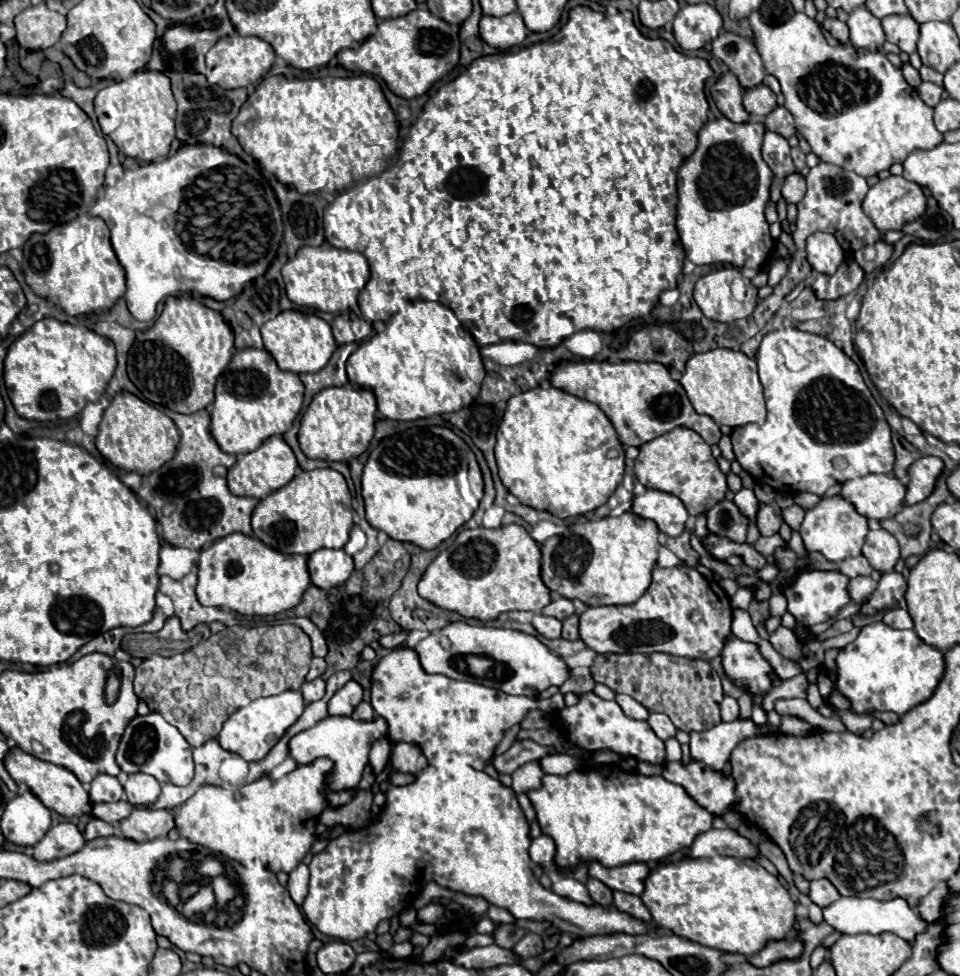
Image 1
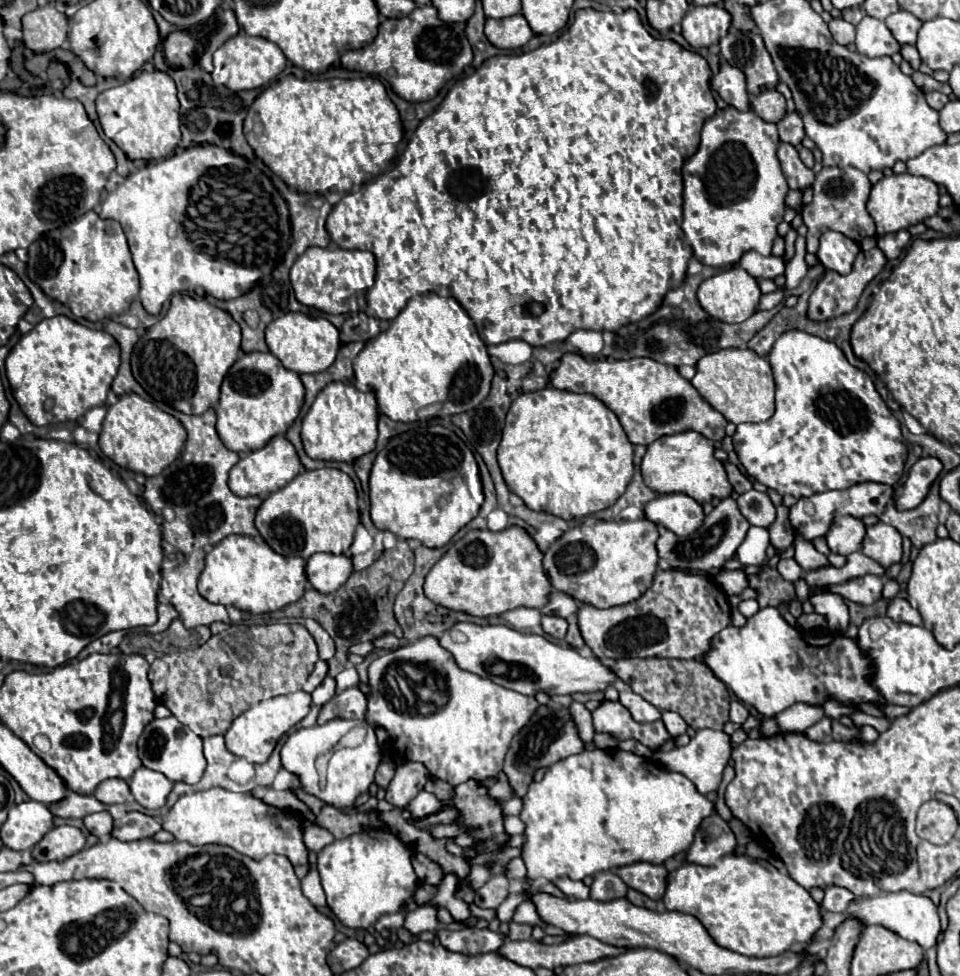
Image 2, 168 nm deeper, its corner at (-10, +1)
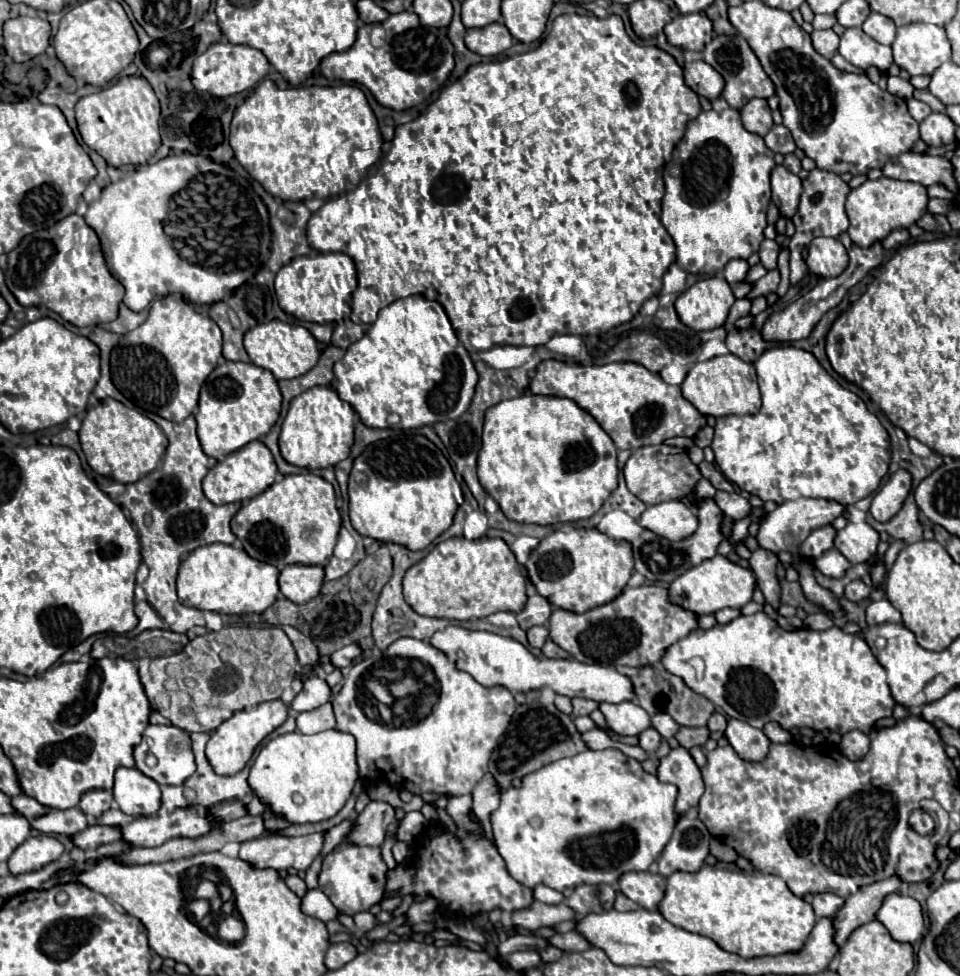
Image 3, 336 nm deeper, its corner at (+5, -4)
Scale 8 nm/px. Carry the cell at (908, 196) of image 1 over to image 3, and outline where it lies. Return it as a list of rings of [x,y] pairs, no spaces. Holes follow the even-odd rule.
[[[878,178],[878,180],[866,180],[862,186],[854,188],[846,198],[846,214],[850,220],[848,234],[854,244],[868,248],[874,242],[884,240],[892,230],[908,228],[918,222],[926,214],[928,196],[926,188],[916,182],[900,182],[892,178]]]

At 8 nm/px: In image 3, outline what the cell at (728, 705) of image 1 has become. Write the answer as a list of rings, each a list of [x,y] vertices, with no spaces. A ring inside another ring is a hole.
[[[714,712],[712,716],[710,716],[710,720],[708,720],[708,728],[712,730],[712,732],[724,732],[726,730],[726,716],[724,714],[720,714],[720,712]]]

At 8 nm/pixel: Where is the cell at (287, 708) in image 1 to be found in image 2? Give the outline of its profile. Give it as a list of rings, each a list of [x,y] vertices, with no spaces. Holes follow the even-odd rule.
[[[305,691],[259,701],[233,721],[233,725],[225,733],[225,745],[235,757],[247,759],[249,763],[265,763],[273,753],[279,737],[287,733],[295,723],[299,723],[309,713],[309,709],[311,709],[311,695]]]

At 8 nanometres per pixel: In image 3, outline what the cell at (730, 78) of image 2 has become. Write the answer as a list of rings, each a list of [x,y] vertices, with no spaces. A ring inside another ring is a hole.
[[[704,60],[698,62],[686,62],[684,66],[684,78],[686,84],[698,94],[708,100],[716,100],[722,96],[724,90],[724,78]]]

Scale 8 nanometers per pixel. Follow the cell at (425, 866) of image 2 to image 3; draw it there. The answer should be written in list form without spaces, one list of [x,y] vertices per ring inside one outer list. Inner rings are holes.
[[[368,802],[368,806],[358,814],[348,840],[362,846],[382,846],[386,840],[386,828],[394,820],[394,808],[388,802]]]

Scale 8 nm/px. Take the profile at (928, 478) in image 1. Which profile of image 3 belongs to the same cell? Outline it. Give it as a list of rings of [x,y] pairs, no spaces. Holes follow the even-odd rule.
[[[898,470],[894,472],[888,482],[880,488],[880,492],[874,496],[870,514],[878,522],[888,522],[904,504],[908,492],[912,488],[912,476],[908,470]]]

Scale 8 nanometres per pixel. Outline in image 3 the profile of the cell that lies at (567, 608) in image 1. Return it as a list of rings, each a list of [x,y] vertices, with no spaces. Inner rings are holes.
[[[532,594],[526,602],[526,608],[516,614],[522,630],[528,630],[536,624],[548,624],[550,616],[552,616],[552,604],[540,594]]]

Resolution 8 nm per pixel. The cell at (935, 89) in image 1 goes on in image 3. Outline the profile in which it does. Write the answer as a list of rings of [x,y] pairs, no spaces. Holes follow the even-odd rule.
[[[910,98],[910,100],[908,100],[908,110],[910,110],[912,118],[918,120],[918,122],[922,122],[922,120],[932,112],[926,102],[920,102],[920,100],[916,100],[916,98]]]

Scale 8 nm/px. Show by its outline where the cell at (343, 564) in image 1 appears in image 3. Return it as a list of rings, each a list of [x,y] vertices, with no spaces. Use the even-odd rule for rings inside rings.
[[[290,564],[278,576],[280,592],[296,602],[304,604],[318,596],[324,584],[324,568],[322,566],[304,566],[304,564]]]

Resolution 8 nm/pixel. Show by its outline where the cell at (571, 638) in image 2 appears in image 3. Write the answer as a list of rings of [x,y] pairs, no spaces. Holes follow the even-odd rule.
[[[546,640],[546,644],[542,646],[542,654],[546,658],[570,658],[570,654],[564,652],[554,640]]]

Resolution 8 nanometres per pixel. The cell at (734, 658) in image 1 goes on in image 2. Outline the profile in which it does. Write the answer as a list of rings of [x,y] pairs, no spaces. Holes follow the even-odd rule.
[[[775,607],[761,609],[759,613],[749,617],[743,627],[729,625],[723,631],[719,631],[711,639],[711,647],[703,653],[701,661],[713,671],[713,675],[719,681],[727,685],[729,691],[735,693],[739,701],[755,707],[763,717],[775,717],[777,713],[791,707],[793,703],[807,703],[807,705],[823,707],[827,699],[835,699],[847,707],[859,707],[861,703],[887,705],[887,701],[881,697],[881,693],[873,685],[873,675],[875,675],[873,659],[861,651],[855,639],[843,633],[829,631],[825,635],[821,633],[821,643],[819,643],[819,637],[815,641],[813,635],[807,635],[803,629],[791,627]]]

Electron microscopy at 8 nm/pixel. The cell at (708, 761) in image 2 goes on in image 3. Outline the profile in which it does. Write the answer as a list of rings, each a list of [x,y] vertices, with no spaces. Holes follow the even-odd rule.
[[[672,748],[668,756],[660,758],[656,776],[660,782],[670,782],[678,788],[676,812],[682,816],[690,806],[696,806],[704,794],[704,780],[698,764],[688,748]]]

